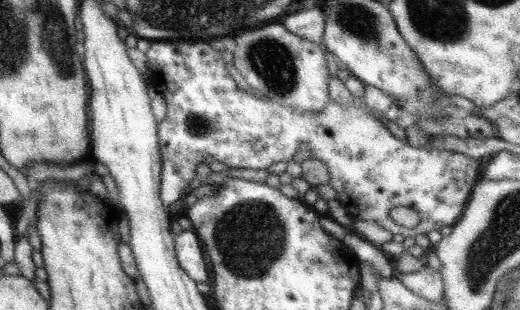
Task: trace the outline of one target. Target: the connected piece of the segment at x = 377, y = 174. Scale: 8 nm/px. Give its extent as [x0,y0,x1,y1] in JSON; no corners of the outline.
[144,39,479,237]

